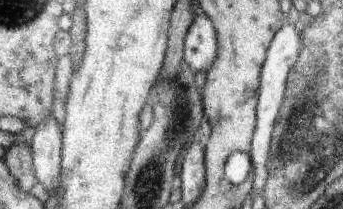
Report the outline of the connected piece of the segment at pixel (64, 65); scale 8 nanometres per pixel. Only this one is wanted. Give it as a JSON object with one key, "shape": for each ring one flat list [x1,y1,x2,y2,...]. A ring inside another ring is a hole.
{"shape":[[69,55,58,57,55,76,54,76,54,100,52,114,59,124,59,130,63,130,63,124,66,116,66,102,69,96,70,80,73,70,72,62]]}

